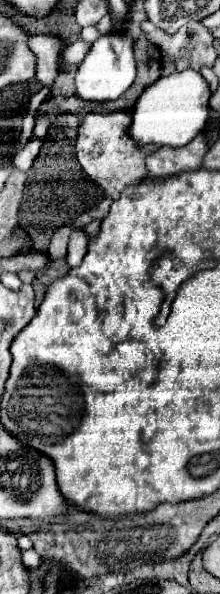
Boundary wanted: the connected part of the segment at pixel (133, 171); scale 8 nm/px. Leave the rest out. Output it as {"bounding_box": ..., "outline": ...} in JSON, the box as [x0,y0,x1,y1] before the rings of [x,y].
{"bounding_box":[48,111,146,261],"outline":[[[110,111],[110,113],[86,113],[82,117],[82,125],[78,129],[78,139],[76,139],[76,157],[78,163],[82,165],[84,173],[100,187],[98,191],[98,205],[90,207],[86,213],[80,215],[80,219],[74,225],[64,225],[60,227],[50,241],[48,247],[48,255],[52,261],[64,259],[66,257],[66,247],[68,247],[68,239],[72,235],[74,229],[82,229],[86,223],[94,221],[94,219],[104,219],[110,211],[112,201],[116,201],[122,193],[124,187],[134,185],[138,181],[142,181],[146,177],[146,151],[142,151],[128,135],[126,129],[130,125],[130,115],[128,111]]]}

